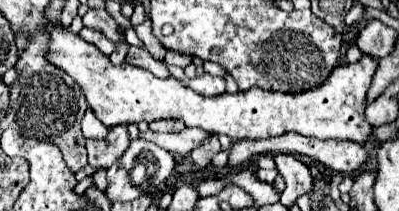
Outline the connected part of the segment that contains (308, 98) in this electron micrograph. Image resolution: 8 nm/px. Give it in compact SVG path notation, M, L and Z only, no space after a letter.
M56 25L52 31L48 61L78 81L88 105L108 127L132 125L140 121L152 123L158 119L178 119L184 121L186 127L202 127L204 131L228 135L232 139L264 139L296 131L304 137L348 139L356 143L366 143L372 131L364 119L364 101L378 67L378 59L366 53L362 53L360 61L334 69L324 85L304 93L278 93L252 87L234 95L224 93L216 97L202 97L174 77L160 79L150 75L150 71L130 63L112 65L110 59L94 45L80 39L80 35L62 29L60 25Z

